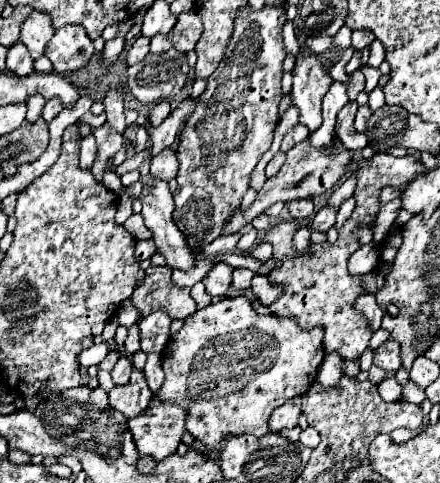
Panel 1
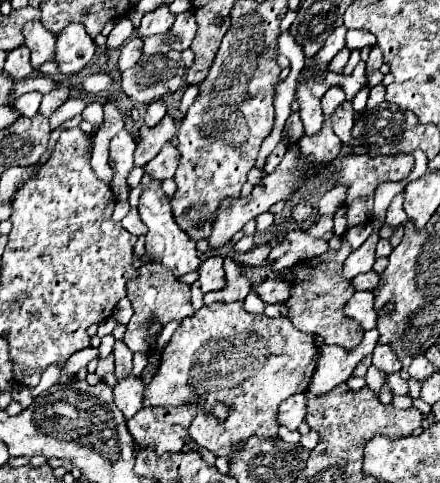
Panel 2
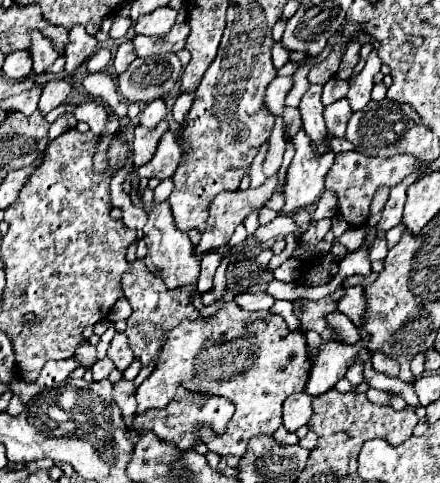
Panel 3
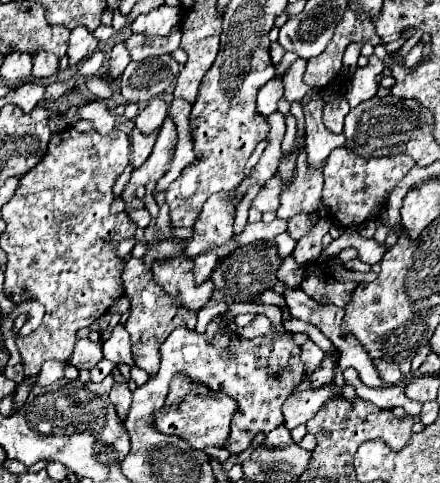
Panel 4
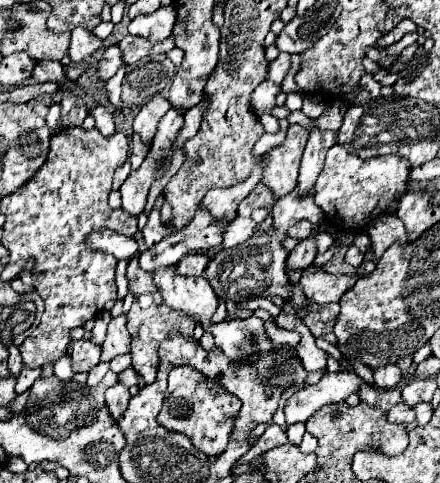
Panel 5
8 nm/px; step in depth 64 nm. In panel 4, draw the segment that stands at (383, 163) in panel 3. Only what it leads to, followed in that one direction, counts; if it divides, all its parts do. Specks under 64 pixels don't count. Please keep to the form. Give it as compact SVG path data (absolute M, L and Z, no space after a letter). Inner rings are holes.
M336 148L326 164L324 164L324 190L322 200L326 202L328 210L338 218L344 228L358 228L370 218L374 206L382 206L394 186L410 172L414 160L406 154L400 156L386 156L386 158L360 158L348 148Z

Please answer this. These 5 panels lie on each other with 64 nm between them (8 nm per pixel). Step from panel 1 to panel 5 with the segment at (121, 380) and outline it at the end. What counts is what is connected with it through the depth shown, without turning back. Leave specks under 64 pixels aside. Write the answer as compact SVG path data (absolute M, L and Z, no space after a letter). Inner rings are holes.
M126 316L112 318L108 326L108 336L102 344L102 362L110 362L112 358L130 352L130 334L126 330Z

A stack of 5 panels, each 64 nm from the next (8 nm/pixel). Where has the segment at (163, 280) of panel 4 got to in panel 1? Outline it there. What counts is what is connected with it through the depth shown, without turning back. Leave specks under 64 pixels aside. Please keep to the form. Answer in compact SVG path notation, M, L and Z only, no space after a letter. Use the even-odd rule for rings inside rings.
M140 176L140 182L142 182L142 194L140 194L140 200L142 200L142 216L144 216L144 222L146 222L146 228L154 234L154 244L156 244L156 250L158 254L162 254L168 262L170 268L192 268L194 266L194 256L182 236L182 232L176 228L174 220L172 220L172 212L174 212L174 200L172 200L172 194L168 190L168 182L160 180L160 178L154 178L154 176Z

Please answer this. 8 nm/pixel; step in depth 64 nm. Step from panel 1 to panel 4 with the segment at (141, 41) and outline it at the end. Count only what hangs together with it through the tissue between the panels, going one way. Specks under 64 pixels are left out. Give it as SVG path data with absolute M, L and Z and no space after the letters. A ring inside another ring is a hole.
M116 44L114 48L112 48L112 52L110 52L110 58L108 58L108 66L110 66L110 76L112 78L118 78L122 72L124 72L124 68L130 64L130 52L128 52L128 48L126 48L126 44Z

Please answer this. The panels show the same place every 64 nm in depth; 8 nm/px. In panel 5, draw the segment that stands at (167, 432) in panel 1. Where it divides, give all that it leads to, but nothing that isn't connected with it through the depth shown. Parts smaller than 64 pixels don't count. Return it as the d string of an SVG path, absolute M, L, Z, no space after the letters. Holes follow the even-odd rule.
M190 366L174 368L168 376L168 390L164 398L164 406L158 414L158 424L166 430L180 432L190 438L194 448L208 456L218 456L226 450L234 418L240 410L240 400L226 392L222 386L218 386L214 380L204 378L200 372L196 372Z

